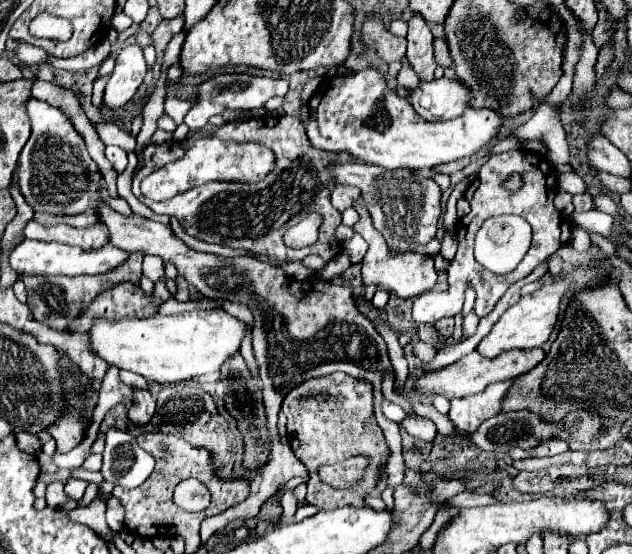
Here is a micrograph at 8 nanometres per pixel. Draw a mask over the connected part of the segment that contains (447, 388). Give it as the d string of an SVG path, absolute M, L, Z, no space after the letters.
M528 348L526 352L502 352L502 356L498 356L498 360L486 360L486 356L478 356L478 352L474 350L468 356L460 358L458 362L442 368L442 370L428 372L428 374L420 376L416 380L416 388L422 394L442 394L448 400L452 400L452 398L464 398L464 396L482 392L486 386L490 386L494 382L514 380L516 376L530 372L536 364L540 364L540 360L544 356L546 356L546 352L542 348Z

